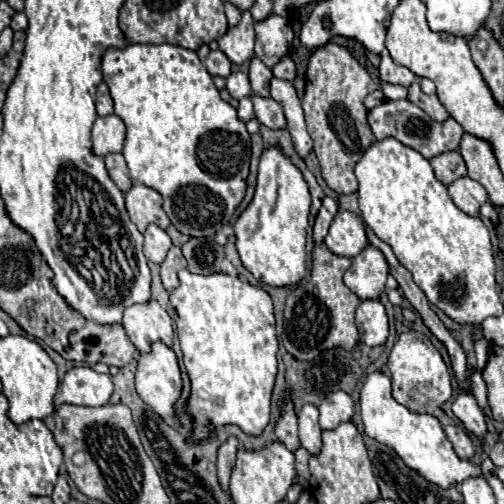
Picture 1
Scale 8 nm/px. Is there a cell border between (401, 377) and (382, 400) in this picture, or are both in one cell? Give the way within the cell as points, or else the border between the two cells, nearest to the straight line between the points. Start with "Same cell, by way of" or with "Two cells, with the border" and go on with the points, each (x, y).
Two cells, with the border (385, 370), (391, 375), (392, 396), (396, 402), (406, 406), (410, 412), (433, 415)

